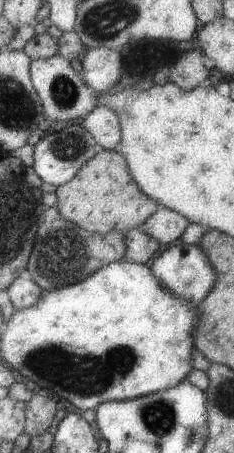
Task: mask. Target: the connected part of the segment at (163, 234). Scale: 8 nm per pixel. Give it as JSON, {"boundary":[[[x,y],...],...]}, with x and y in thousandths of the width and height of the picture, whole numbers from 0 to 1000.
{"boundary":[[[684,455],[679,464],[628,490],[615,490],[615,497],[590,499],[581,506],[650,521],[692,541],[726,541],[744,530],[778,528],[803,499],[812,499],[812,490],[795,477]]]}

